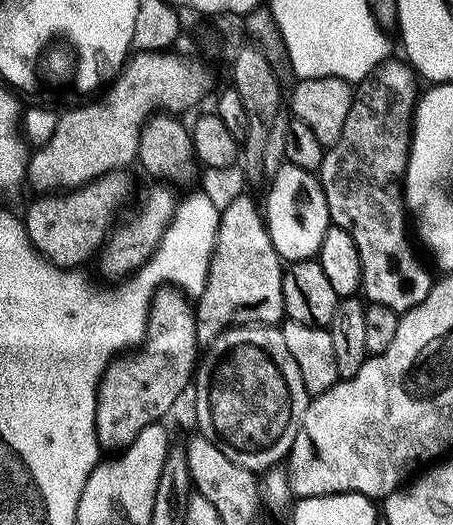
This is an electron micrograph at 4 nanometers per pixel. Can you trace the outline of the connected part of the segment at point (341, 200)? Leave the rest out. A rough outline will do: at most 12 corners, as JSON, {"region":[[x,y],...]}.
{"region":[[420,80],[357,83],[317,178],[361,257],[366,302],[402,313],[433,278],[401,190]]}

